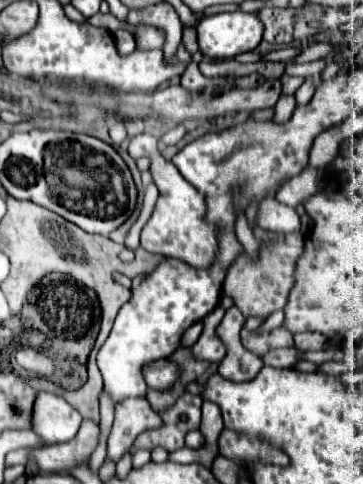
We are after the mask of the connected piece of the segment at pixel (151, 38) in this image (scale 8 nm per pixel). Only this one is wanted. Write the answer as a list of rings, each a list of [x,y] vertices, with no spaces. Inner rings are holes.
[[[137,24],[133,38],[137,42],[137,50],[155,50],[155,48],[163,48],[165,44],[165,32],[151,24]]]

